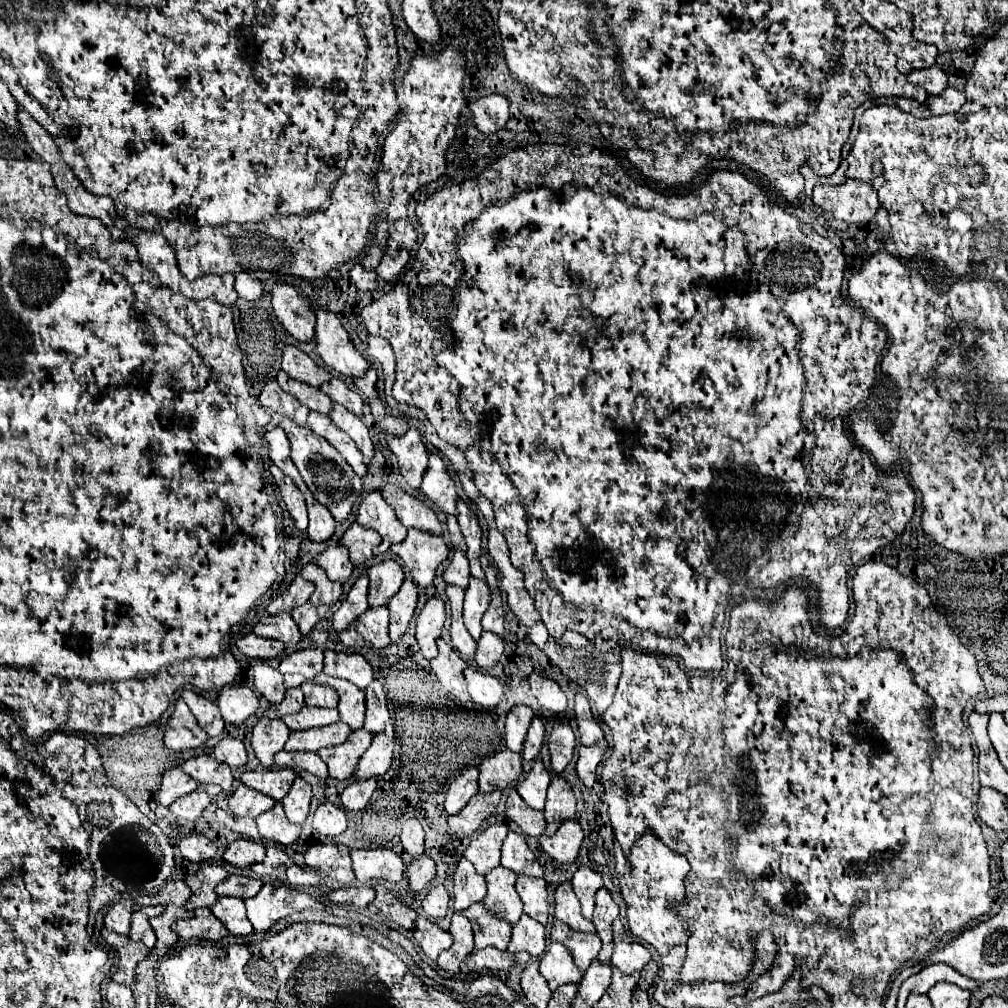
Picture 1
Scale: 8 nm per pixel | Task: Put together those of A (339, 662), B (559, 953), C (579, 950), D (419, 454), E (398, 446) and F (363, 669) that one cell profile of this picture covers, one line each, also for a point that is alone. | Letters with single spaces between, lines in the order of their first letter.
A F
B
C
D E

